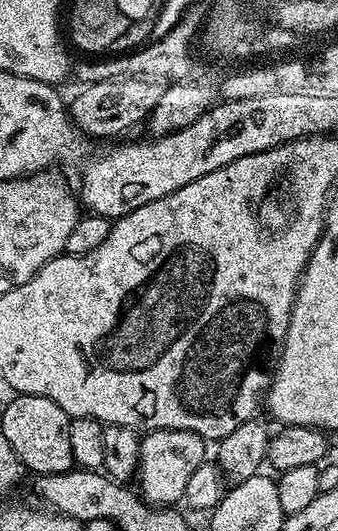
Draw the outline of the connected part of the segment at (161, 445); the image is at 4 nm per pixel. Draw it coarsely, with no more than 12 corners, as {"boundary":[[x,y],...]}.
{"boundary":[[182,429],[141,437],[135,474],[150,505],[173,507],[206,464],[204,437]]}

